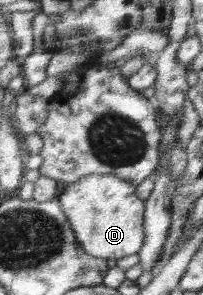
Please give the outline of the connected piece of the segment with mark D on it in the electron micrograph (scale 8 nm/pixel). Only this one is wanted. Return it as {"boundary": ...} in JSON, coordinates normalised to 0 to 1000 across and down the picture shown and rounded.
{"boundary":[[[468,590],[310,637],[291,668],[404,841],[507,878],[601,878],[690,861],[724,810],[724,681],[680,658],[680,631],[571,593]]]}

